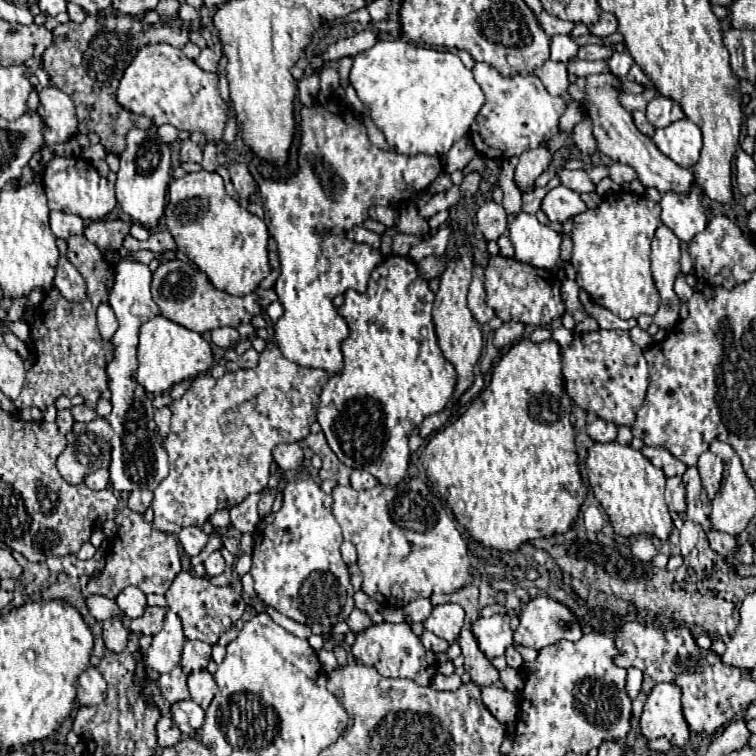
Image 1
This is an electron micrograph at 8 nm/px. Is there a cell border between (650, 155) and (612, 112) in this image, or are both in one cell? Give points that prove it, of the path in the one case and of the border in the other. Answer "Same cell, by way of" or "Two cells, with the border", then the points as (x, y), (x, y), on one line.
Same cell, by way of (630, 137)

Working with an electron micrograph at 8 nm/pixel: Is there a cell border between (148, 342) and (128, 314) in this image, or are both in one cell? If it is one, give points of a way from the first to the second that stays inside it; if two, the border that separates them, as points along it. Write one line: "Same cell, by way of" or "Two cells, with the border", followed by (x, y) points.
Two cells, with the border (134, 379), (134, 374), (136, 374), (138, 369), (139, 329), (145, 321), (149, 321), (149, 319), (153, 319), (153, 317), (157, 317), (160, 314)

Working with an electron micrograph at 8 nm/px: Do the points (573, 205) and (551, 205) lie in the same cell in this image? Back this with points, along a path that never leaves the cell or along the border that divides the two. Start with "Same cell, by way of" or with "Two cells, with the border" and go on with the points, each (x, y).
Same cell, by way of (557, 206)

